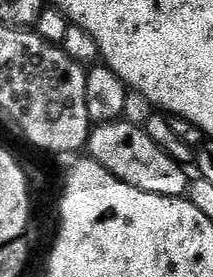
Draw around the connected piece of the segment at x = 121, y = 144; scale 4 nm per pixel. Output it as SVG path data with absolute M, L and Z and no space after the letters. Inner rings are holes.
M123 120L99 123L89 133L86 148L93 161L102 164L111 174L131 187L171 198L183 197L188 191L190 176L187 169L162 152L141 126Z

